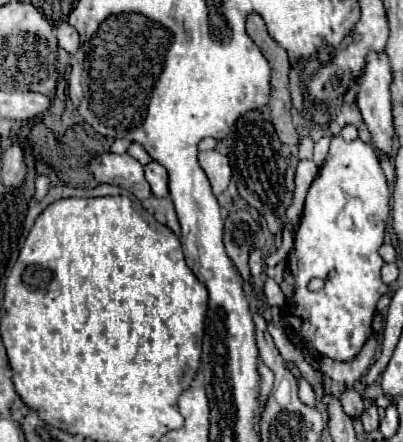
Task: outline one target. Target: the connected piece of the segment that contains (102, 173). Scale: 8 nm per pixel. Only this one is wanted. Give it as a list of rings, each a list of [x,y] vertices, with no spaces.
[[[97,152],[89,162],[87,170],[97,178],[97,182],[107,182],[121,186],[123,190],[131,192],[139,200],[145,200],[151,194],[147,186],[143,166],[131,158],[129,154],[111,154],[111,152]]]

